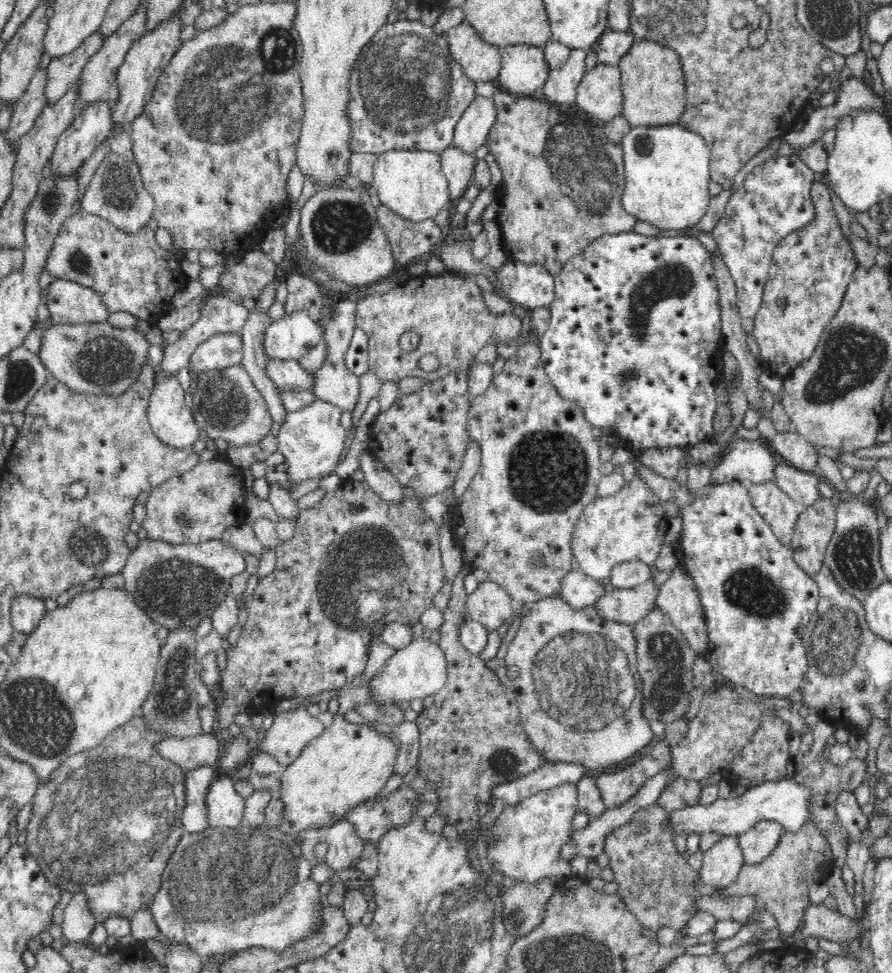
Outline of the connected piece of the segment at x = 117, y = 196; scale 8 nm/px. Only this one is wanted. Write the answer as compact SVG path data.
M110 151L93 174L81 198L81 208L109 220L122 231L136 232L147 228L148 220L153 218L155 212L155 202L152 195L145 190L135 161L126 161Z

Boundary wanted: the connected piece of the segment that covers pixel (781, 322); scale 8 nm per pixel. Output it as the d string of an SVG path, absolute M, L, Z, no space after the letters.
M822 181L811 186L810 197L814 203L814 220L793 233L788 233L773 252L767 284L764 288L761 308L755 318L753 335L760 347L761 361L770 366L779 377L787 377L804 361L808 360L820 343L820 338L830 320L836 316L848 286L852 281L858 261L854 257L849 240L840 229L839 222L830 201L830 187Z

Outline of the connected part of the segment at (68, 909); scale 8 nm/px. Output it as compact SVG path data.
M84 893L73 895L63 910L64 918L61 927L65 939L72 943L82 943L90 936L97 922L89 909L88 897Z

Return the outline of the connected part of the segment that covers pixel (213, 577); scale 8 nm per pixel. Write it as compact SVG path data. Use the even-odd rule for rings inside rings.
M219 539L200 545L164 543L164 540L140 540L136 549L129 551L127 563L120 571L124 578L126 589L136 601L136 604L157 624L158 628L165 626L169 631L176 628L198 628L205 618L211 618L214 608L229 592L232 576L242 574L246 570L246 560L242 550L224 546Z

